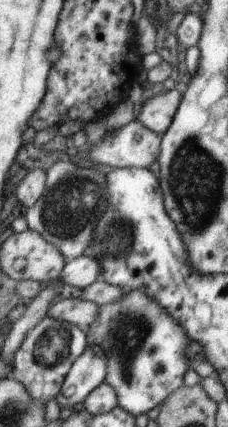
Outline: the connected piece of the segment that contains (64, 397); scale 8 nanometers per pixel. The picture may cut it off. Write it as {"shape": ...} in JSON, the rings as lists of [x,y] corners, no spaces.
{"shape":[[[89,343],[84,354],[74,362],[66,380],[63,382],[62,392],[58,394],[60,407],[73,408],[102,383],[107,375],[108,357],[103,348]]]}

